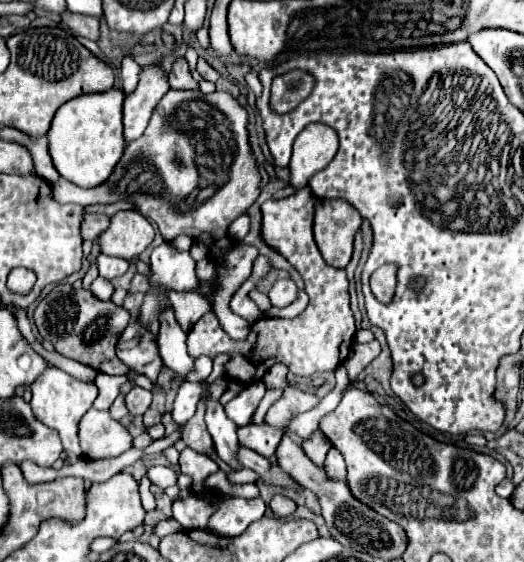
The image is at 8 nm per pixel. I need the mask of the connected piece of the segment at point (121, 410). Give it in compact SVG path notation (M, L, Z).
M118 394L118 398L114 400L112 408L110 408L110 414L116 418L116 420L122 420L126 414L128 414L128 408L124 404L124 394Z

